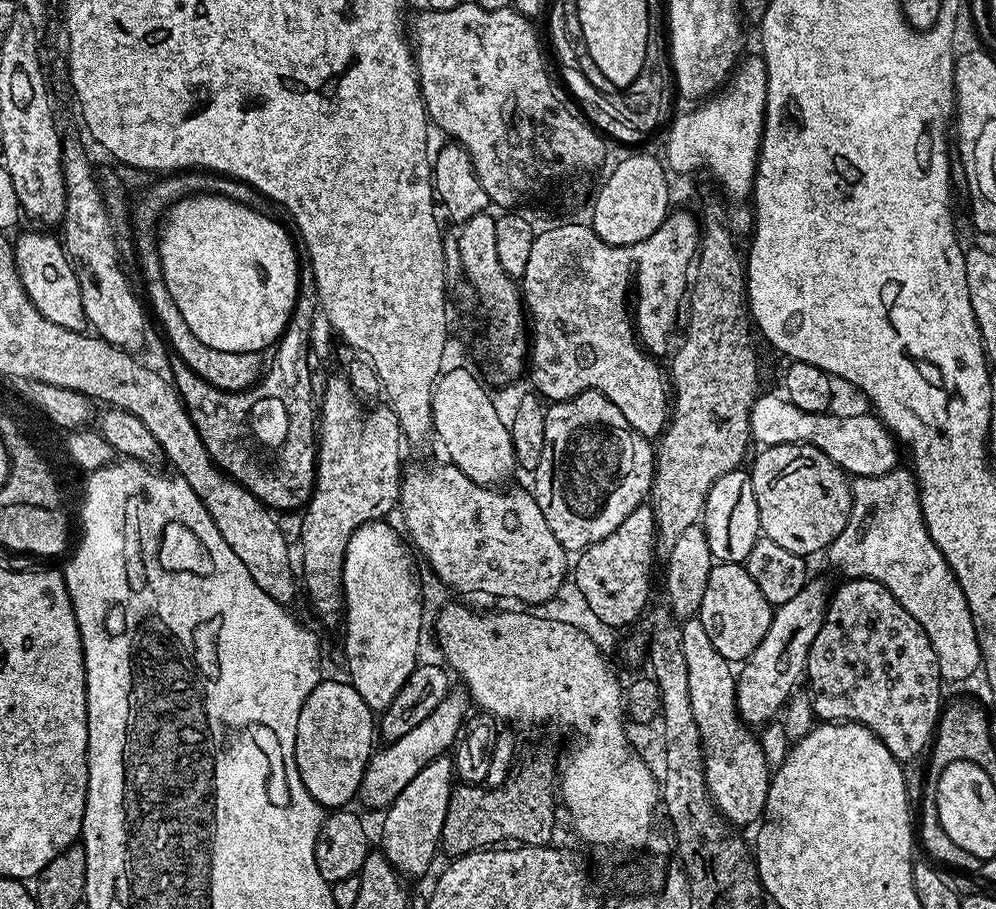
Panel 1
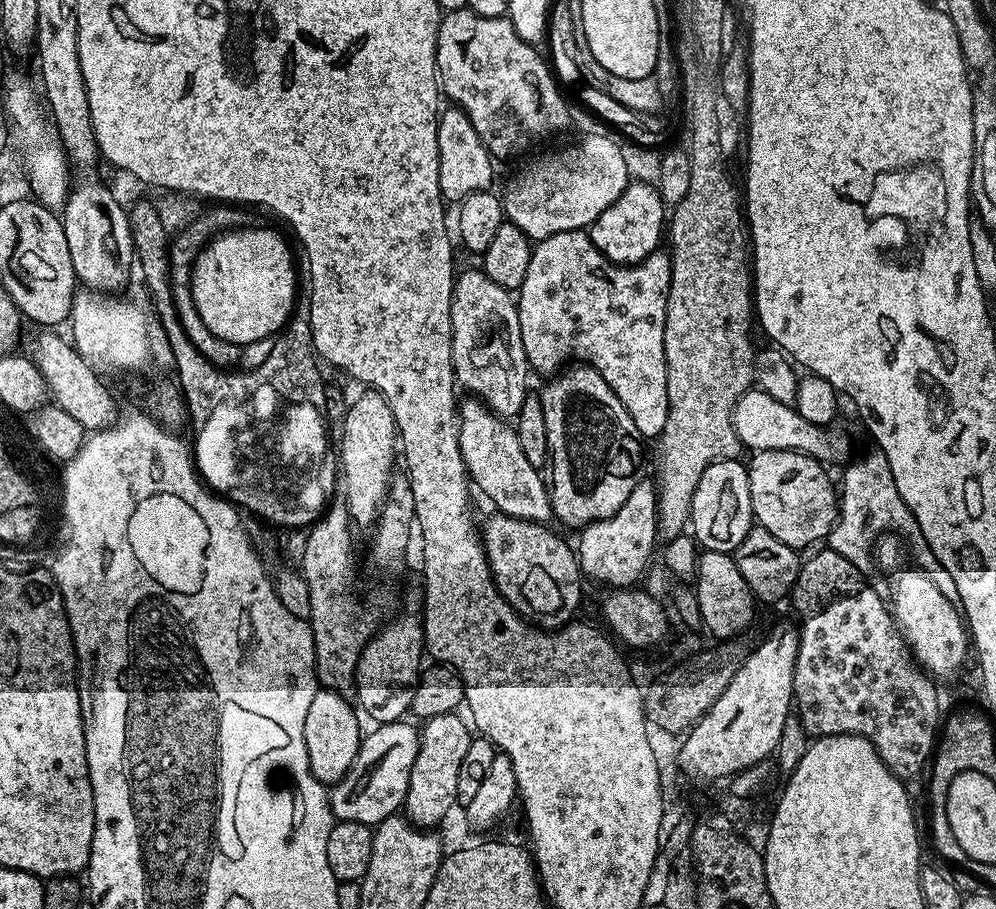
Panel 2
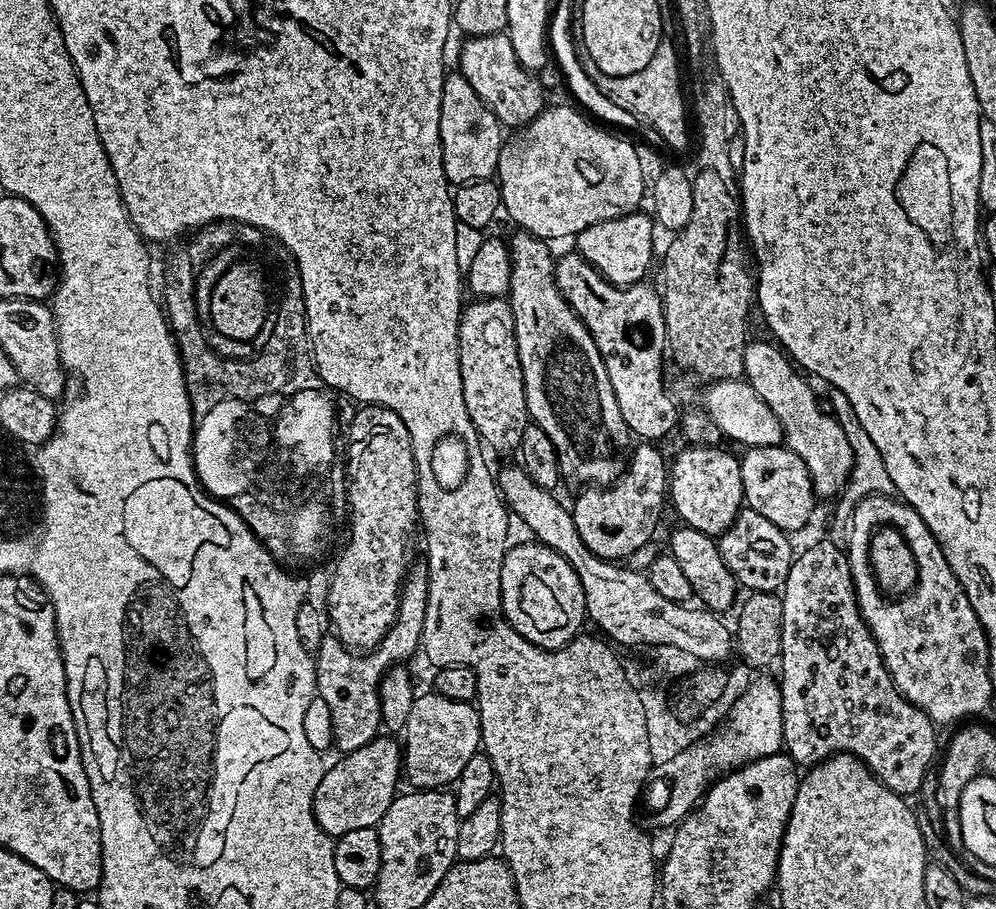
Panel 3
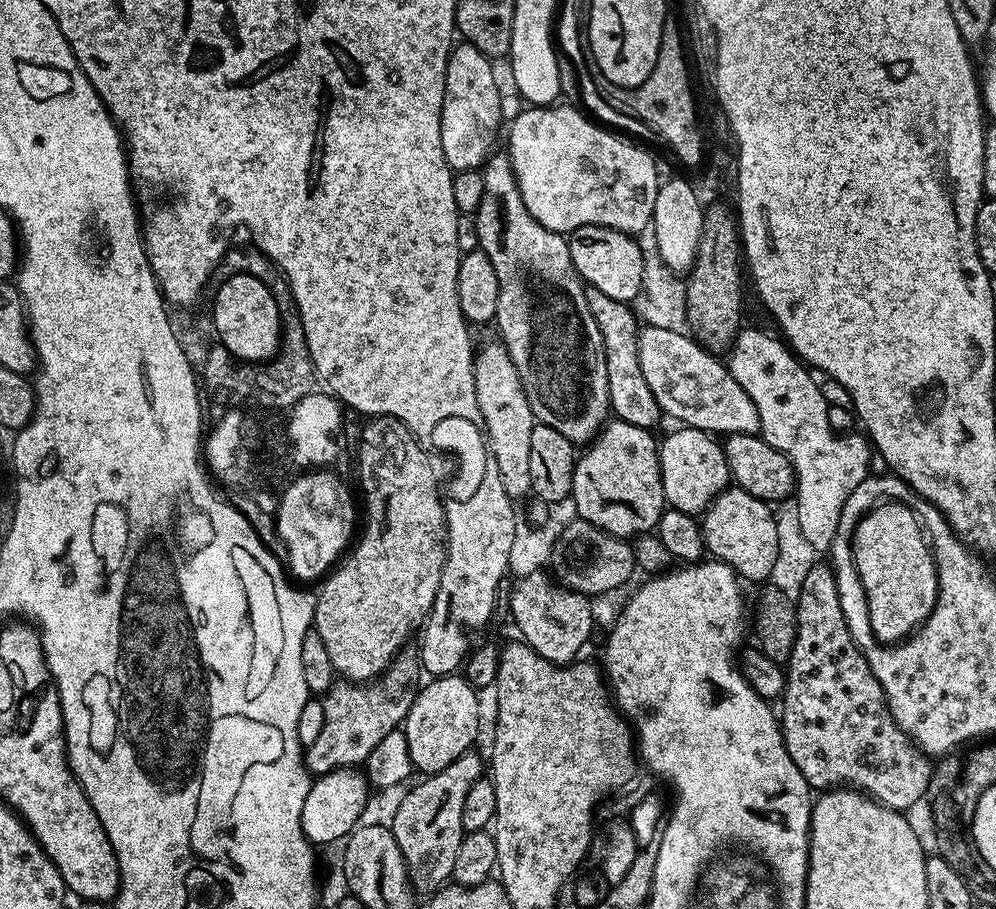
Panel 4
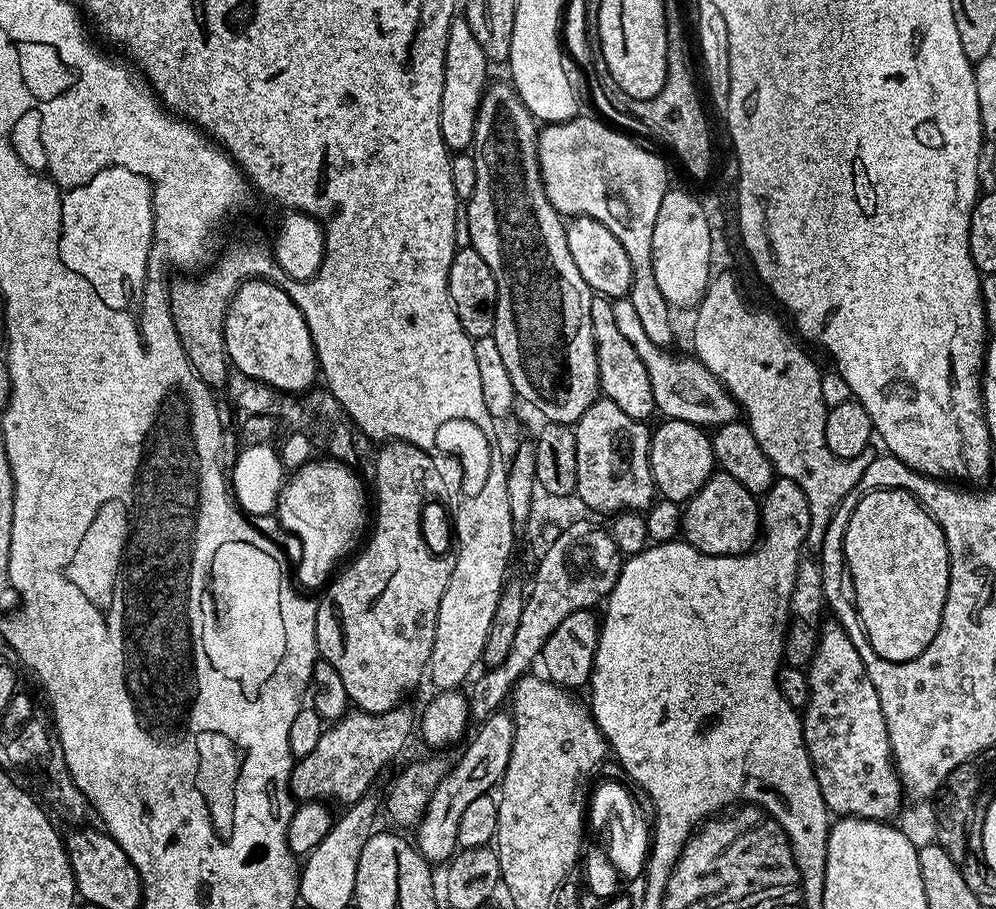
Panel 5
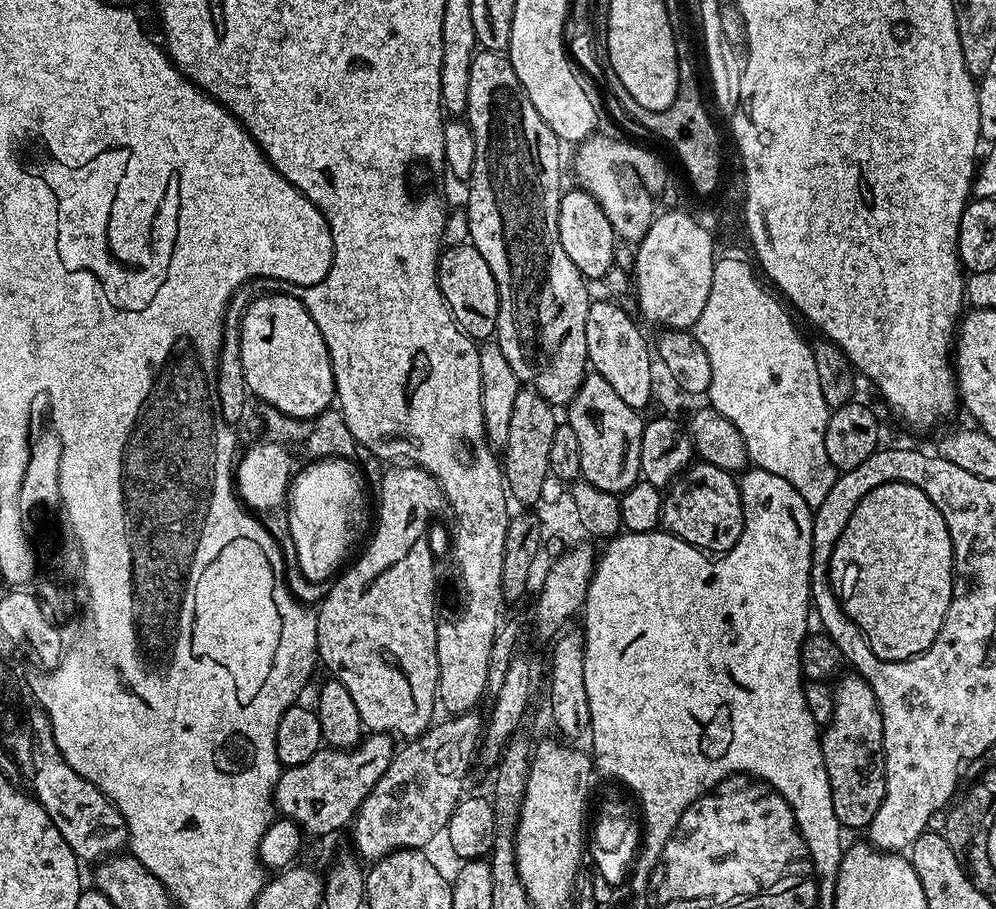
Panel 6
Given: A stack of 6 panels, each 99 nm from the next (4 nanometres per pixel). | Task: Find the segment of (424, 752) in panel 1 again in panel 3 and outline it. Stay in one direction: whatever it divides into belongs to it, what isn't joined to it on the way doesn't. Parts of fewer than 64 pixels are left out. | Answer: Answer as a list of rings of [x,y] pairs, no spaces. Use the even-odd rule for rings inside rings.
[[[388,734],[377,735],[366,746],[341,755],[336,765],[324,773],[314,794],[314,814],[318,826],[333,838],[362,827],[376,828],[390,802],[398,795],[396,783],[402,780],[402,748]]]

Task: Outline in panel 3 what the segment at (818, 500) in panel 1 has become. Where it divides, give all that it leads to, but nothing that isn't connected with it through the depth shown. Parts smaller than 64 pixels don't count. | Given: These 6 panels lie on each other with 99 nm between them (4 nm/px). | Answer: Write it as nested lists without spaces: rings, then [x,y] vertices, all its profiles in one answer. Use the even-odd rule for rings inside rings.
[[[781,445],[749,447],[744,453],[745,456],[741,455],[739,461],[745,505],[758,510],[762,518],[770,518],[770,522],[774,522],[774,526],[782,531],[795,534],[811,518],[818,503],[806,462],[802,462],[798,454]]]

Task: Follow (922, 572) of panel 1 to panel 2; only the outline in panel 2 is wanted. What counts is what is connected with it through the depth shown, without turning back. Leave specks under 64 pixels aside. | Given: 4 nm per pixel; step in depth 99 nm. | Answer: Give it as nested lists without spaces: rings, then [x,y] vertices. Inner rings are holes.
[[[869,447],[869,452],[865,456],[860,456],[851,461],[843,469],[844,485],[841,483],[838,488],[838,515],[836,524],[832,527],[831,532],[826,537],[827,547],[833,548],[838,554],[842,554],[842,558],[846,558],[846,562],[850,562],[855,568],[868,570],[874,564],[874,549],[877,541],[885,534],[895,534],[897,537],[908,539],[908,544],[912,547],[912,552],[916,555],[915,563],[929,576],[934,582],[934,586],[938,586],[938,590],[942,590],[942,594],[946,594],[946,598],[953,602],[958,601],[958,590],[954,586],[954,578],[950,578],[950,574],[946,574],[946,570],[936,560],[936,555],[928,549],[926,538],[922,534],[922,530],[918,526],[918,522],[914,518],[914,514],[906,506],[906,502],[902,502],[902,494],[898,494],[898,486],[894,482],[894,474],[890,474],[890,462],[886,462],[886,454],[882,454],[879,448]]]

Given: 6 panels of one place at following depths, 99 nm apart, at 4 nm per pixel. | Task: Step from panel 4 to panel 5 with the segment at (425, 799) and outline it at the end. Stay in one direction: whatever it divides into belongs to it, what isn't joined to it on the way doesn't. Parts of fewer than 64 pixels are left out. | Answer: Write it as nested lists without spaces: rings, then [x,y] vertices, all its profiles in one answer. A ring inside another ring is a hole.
[[[497,710],[479,725],[472,736],[472,741],[464,748],[464,753],[449,767],[448,773],[441,778],[430,802],[424,808],[424,816],[415,825],[414,844],[424,859],[429,862],[447,861],[457,851],[458,822],[462,822],[462,813],[474,798],[491,793],[504,778],[504,765],[508,762],[508,753],[516,737],[516,727],[512,713],[508,710]]]

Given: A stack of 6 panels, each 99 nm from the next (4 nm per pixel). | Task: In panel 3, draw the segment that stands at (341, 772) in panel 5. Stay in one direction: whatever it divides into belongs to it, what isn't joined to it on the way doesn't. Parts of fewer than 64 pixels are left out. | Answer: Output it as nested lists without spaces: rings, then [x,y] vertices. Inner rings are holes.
[[[424,558],[413,559],[400,586],[396,621],[390,626],[375,654],[357,654],[346,647],[335,634],[325,635],[316,649],[316,695],[320,696],[330,709],[332,742],[335,751],[338,750],[337,753],[347,754],[358,750],[375,740],[381,731],[380,681],[395,665],[408,662],[406,660],[415,652],[417,655],[424,638],[427,601],[428,562]]]

